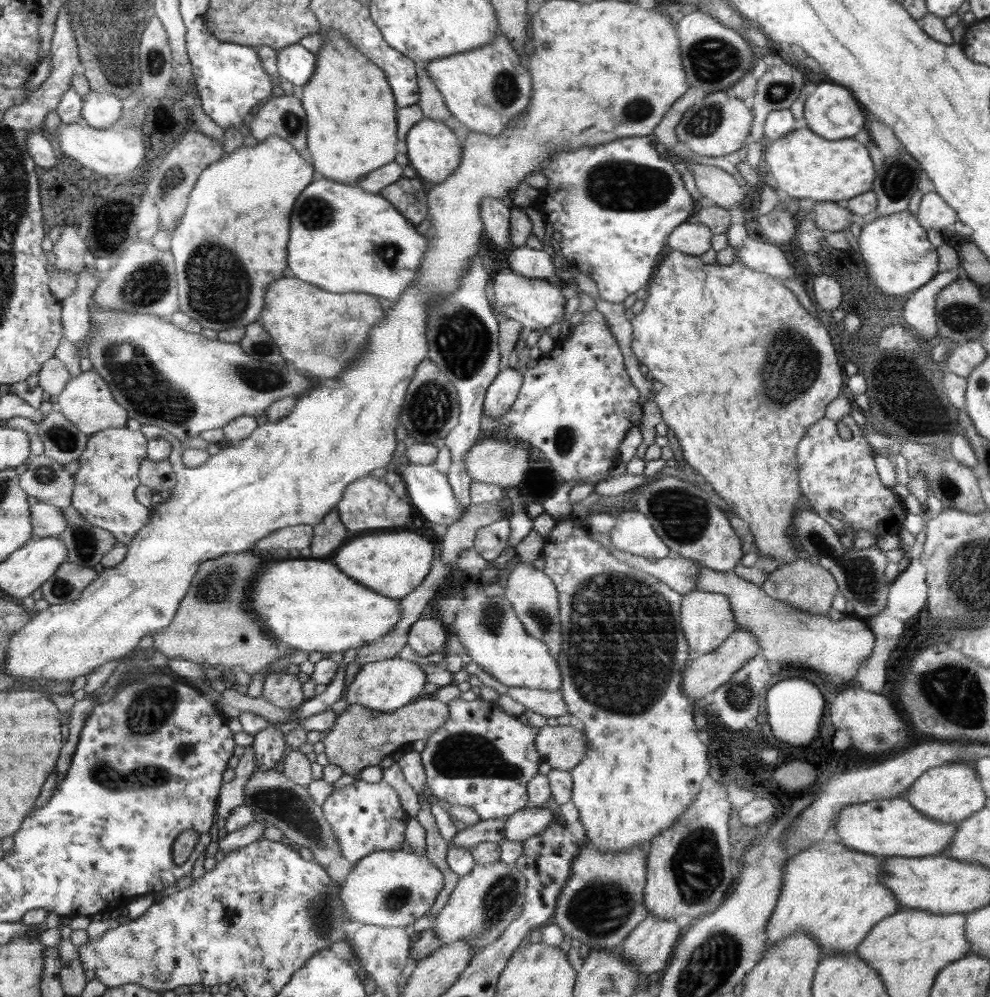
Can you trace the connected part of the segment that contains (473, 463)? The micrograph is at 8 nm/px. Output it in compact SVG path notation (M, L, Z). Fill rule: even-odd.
M481 438L474 446L470 447L463 461L465 462L471 482L494 484L503 490L518 487L521 480L525 479L528 469L528 451L518 445L511 446L506 439Z

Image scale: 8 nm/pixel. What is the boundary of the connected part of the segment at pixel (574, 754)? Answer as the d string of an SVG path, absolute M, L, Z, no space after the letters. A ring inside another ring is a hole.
M544 726L538 732L535 738L535 746L538 755L541 756L541 762L546 762L551 769L564 771L572 770L586 755L587 736L584 730L576 730L569 726Z

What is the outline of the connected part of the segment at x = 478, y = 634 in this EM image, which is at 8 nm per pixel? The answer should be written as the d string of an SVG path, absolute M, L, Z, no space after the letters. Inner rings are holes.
M471 586L474 594L464 595L464 609L458 611L455 621L451 624L451 630L455 637L466 648L468 656L472 662L476 662L481 670L491 674L498 682L510 687L525 687L536 690L546 690L546 692L561 692L562 678L557 659L552 658L548 646L541 640L530 636L524 628L522 622L517 617L511 602L504 596L487 596L481 587Z

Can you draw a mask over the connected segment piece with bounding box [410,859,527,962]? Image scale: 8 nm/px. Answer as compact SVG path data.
M500 859L486 866L475 864L466 876L459 877L458 884L435 918L432 928L422 931L420 938L411 945L410 956L418 962L443 944L452 944L458 940L467 942L474 953L496 942L520 912L525 900L526 887L526 877L515 864L508 865Z

